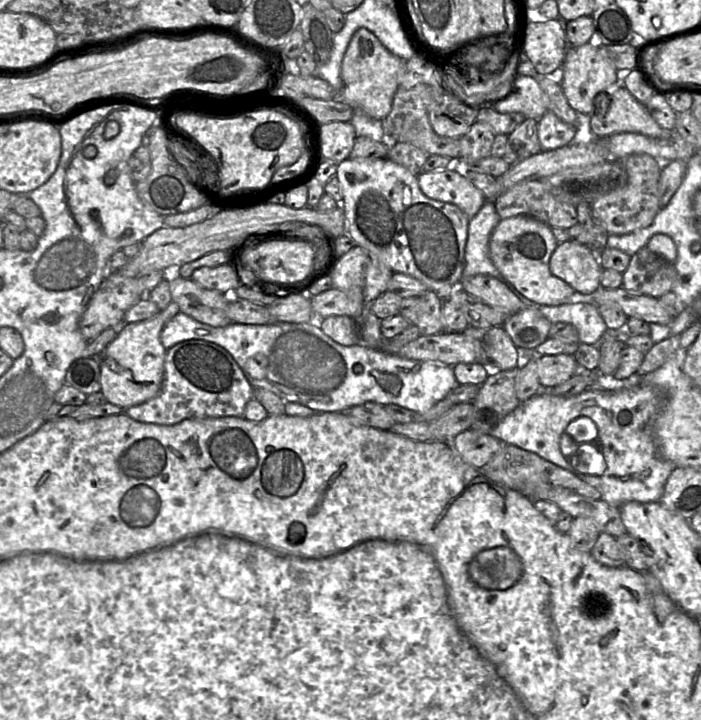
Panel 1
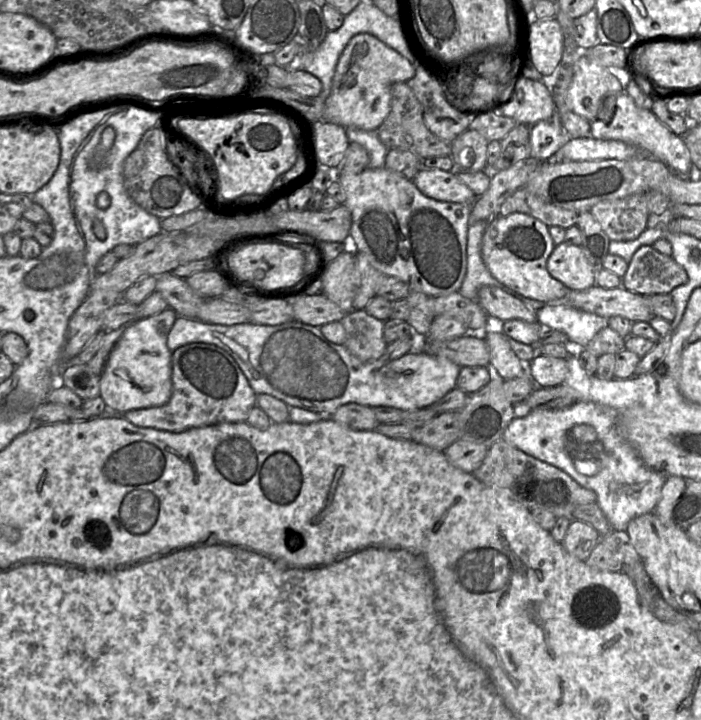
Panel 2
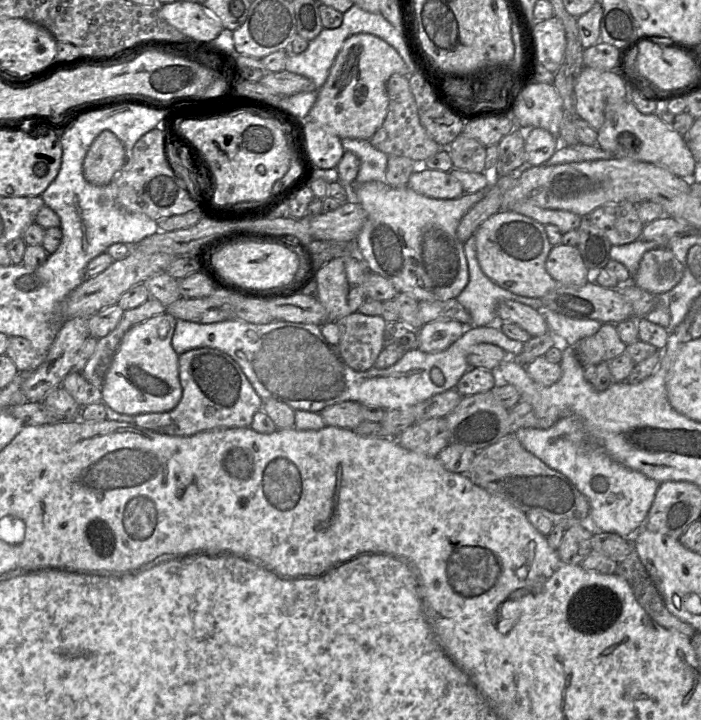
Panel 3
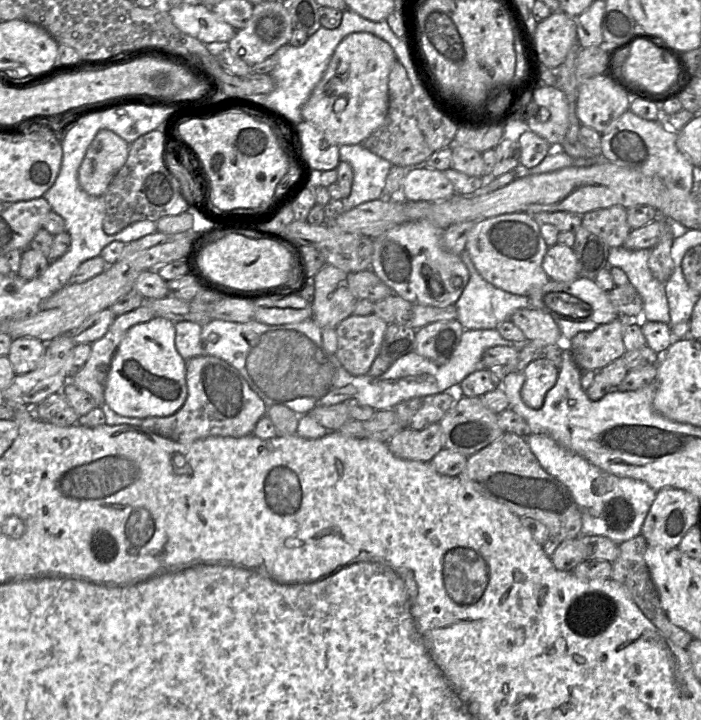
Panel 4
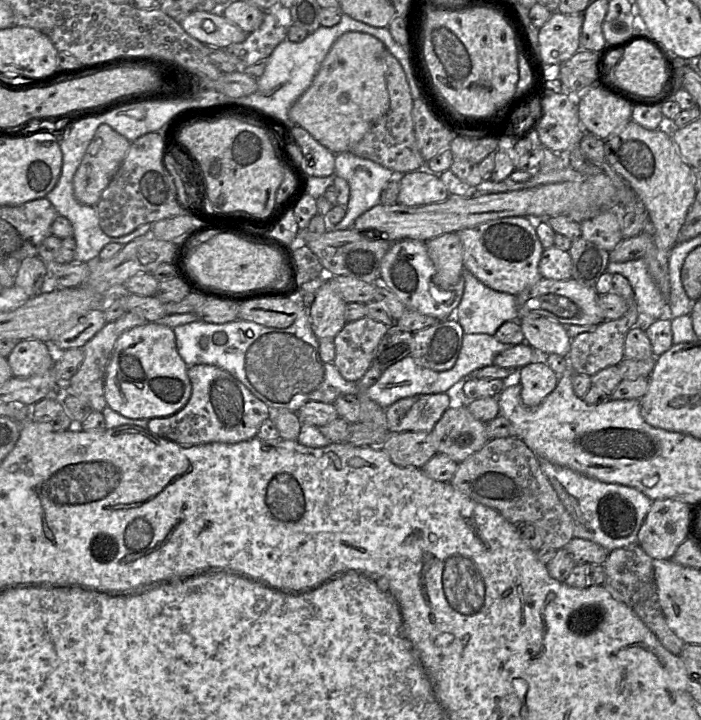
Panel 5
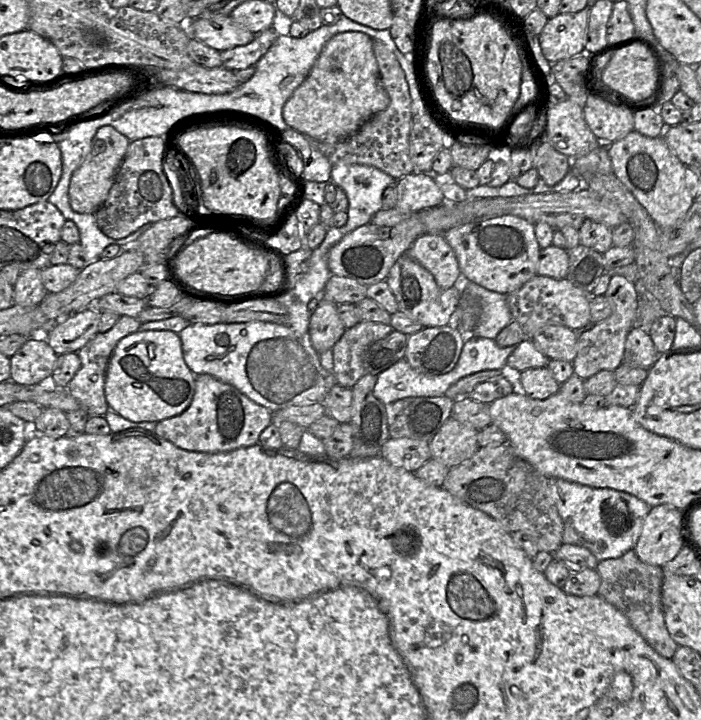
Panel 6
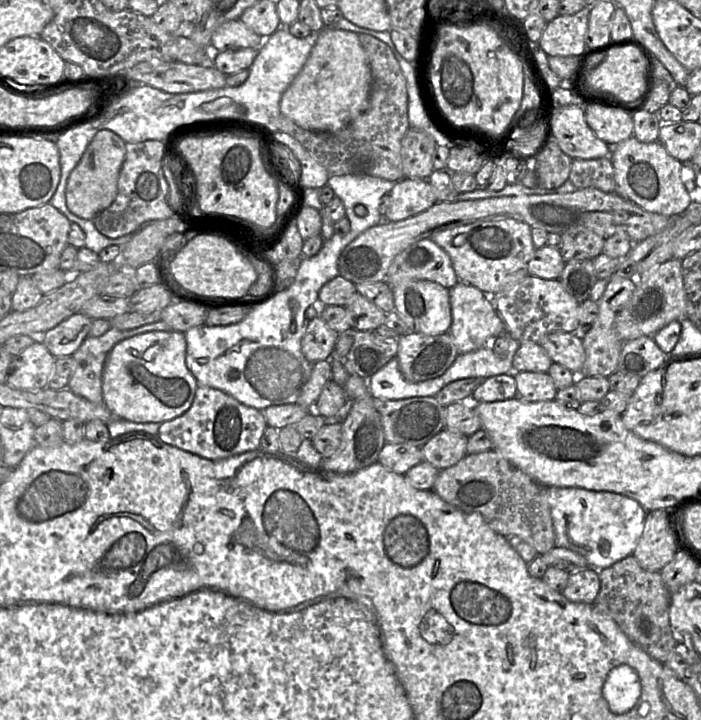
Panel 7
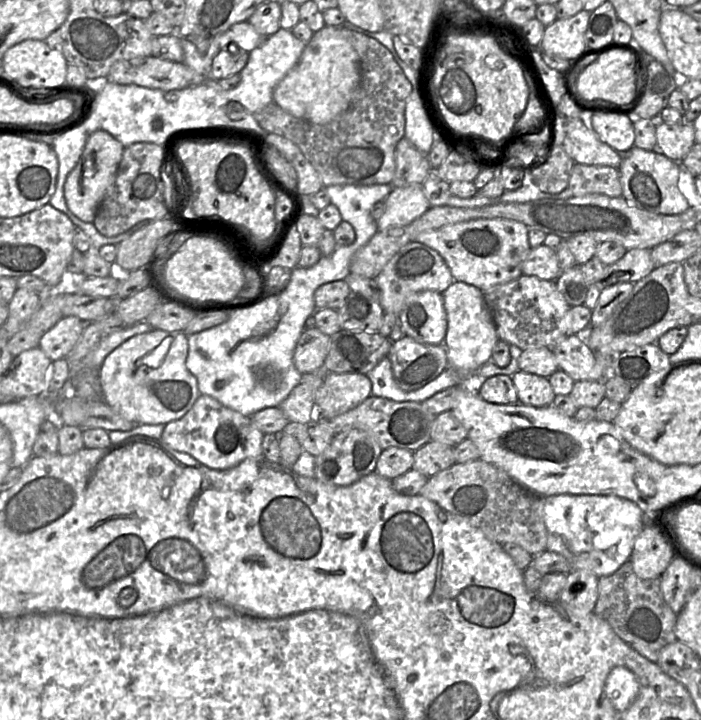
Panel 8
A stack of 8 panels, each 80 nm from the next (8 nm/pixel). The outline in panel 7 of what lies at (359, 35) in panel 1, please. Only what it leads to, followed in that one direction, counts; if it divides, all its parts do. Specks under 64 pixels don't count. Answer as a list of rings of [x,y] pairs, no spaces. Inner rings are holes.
[[[325,27],[303,66],[280,102],[280,113],[299,127],[320,132],[339,132],[368,107],[371,69],[358,34]]]

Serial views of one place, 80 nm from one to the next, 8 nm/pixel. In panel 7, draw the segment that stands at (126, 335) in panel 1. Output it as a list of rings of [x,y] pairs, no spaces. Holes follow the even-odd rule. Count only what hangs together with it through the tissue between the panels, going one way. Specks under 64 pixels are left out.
[[[149,331],[116,343],[102,374],[104,404],[116,418],[135,423],[163,423],[181,416],[192,405],[198,387],[185,359],[182,332]]]

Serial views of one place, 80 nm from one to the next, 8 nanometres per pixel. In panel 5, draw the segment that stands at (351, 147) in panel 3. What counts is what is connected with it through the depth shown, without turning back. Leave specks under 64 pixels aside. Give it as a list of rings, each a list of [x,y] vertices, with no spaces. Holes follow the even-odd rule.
[[[350,151],[335,155],[334,174],[348,181],[350,198],[345,217],[335,226],[330,226],[330,230],[344,230],[353,227],[360,215],[381,203],[381,191],[390,179],[401,181],[405,173],[394,172]]]

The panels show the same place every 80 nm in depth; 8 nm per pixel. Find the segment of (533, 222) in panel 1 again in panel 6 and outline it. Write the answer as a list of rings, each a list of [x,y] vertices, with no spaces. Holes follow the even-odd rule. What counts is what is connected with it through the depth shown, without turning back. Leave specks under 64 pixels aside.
[[[513,215],[472,221],[442,233],[458,260],[462,280],[472,281],[488,290],[508,295],[537,274],[540,246],[535,236],[535,224]]]

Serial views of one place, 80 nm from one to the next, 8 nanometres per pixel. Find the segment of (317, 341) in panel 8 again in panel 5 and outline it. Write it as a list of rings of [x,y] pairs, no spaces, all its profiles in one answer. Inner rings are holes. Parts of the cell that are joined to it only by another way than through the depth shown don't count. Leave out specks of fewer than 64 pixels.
[[[327,275],[315,294],[309,308],[310,322],[316,337],[334,338],[346,324],[346,302],[331,288]]]

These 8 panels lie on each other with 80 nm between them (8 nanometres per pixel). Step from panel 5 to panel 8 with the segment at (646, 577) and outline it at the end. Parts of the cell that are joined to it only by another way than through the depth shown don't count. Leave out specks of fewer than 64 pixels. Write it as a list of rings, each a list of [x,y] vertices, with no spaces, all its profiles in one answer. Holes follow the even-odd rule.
[[[628,560],[613,574],[599,577],[598,590],[599,596],[593,612],[605,620],[619,638],[648,660],[656,663],[660,651],[677,640],[677,615],[663,597],[660,578],[639,578]]]

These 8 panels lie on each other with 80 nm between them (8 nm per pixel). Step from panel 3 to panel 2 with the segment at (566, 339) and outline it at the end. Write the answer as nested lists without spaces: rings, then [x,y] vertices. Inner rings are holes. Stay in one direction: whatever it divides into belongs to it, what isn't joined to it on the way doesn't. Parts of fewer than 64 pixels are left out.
[[[561,302],[546,303],[536,311],[543,328],[564,332],[572,349],[582,349],[607,325],[607,319]]]

